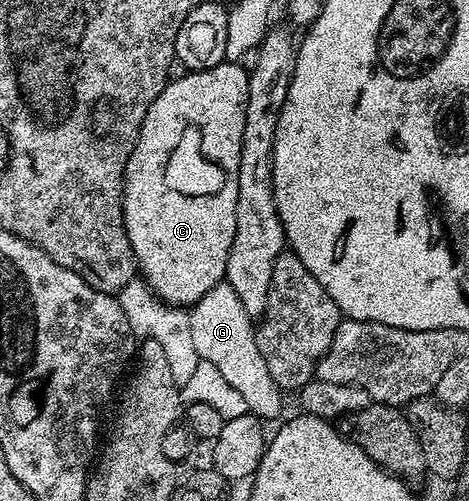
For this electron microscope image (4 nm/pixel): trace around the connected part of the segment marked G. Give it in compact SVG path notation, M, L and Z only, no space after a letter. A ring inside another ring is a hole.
M221 281L203 299L199 299L188 310L191 325L192 341L198 351L200 360L211 363L239 391L240 397L247 402L249 412L262 422L276 422L281 413L281 397L283 390L271 379L271 371L267 371L267 363L259 352L257 330L254 318L243 311L243 303L239 303L239 295L227 284Z

